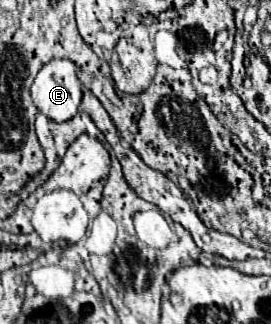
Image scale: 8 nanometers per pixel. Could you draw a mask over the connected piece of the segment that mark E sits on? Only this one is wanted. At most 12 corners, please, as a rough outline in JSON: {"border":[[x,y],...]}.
{"border":[[50,60],[32,84],[32,102],[52,122],[76,116],[80,68]]}

